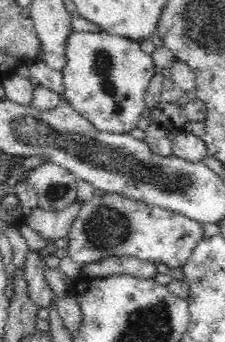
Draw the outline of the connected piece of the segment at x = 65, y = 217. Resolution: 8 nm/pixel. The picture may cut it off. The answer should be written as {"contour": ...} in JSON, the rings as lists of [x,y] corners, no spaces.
{"contour":[[[75,201],[61,211],[33,208],[26,216],[26,225],[48,241],[63,239],[68,237],[81,204],[81,201]]]}

